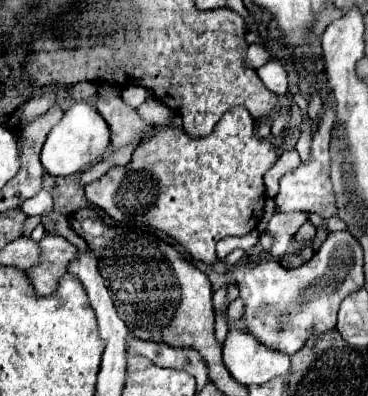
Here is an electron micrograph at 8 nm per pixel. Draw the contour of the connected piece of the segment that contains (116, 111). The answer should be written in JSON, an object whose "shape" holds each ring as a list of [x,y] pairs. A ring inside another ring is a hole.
{"shape":[[[108,94],[108,96],[98,96],[96,102],[96,110],[102,114],[102,118],[106,120],[106,124],[110,126],[110,146],[112,152],[132,144],[138,146],[144,138],[144,132],[152,128],[152,124],[148,124],[146,120],[140,118],[140,114],[136,110],[132,110],[130,106],[126,106],[122,102],[122,98]]]}

